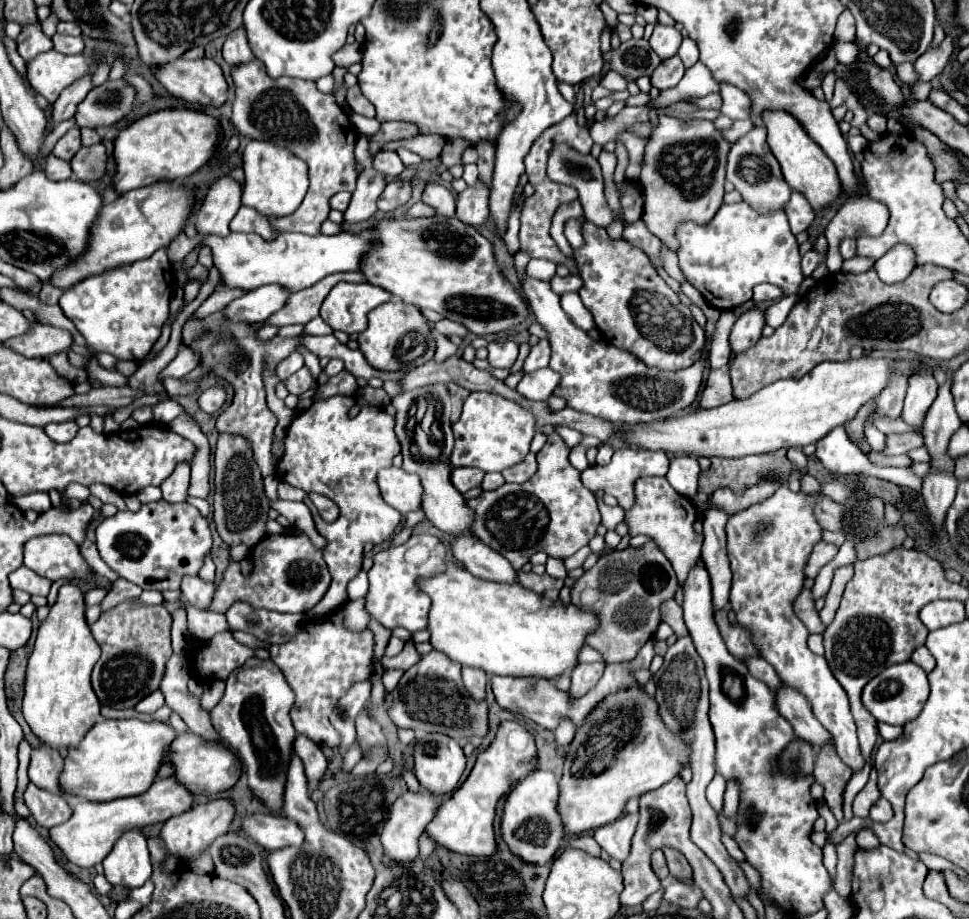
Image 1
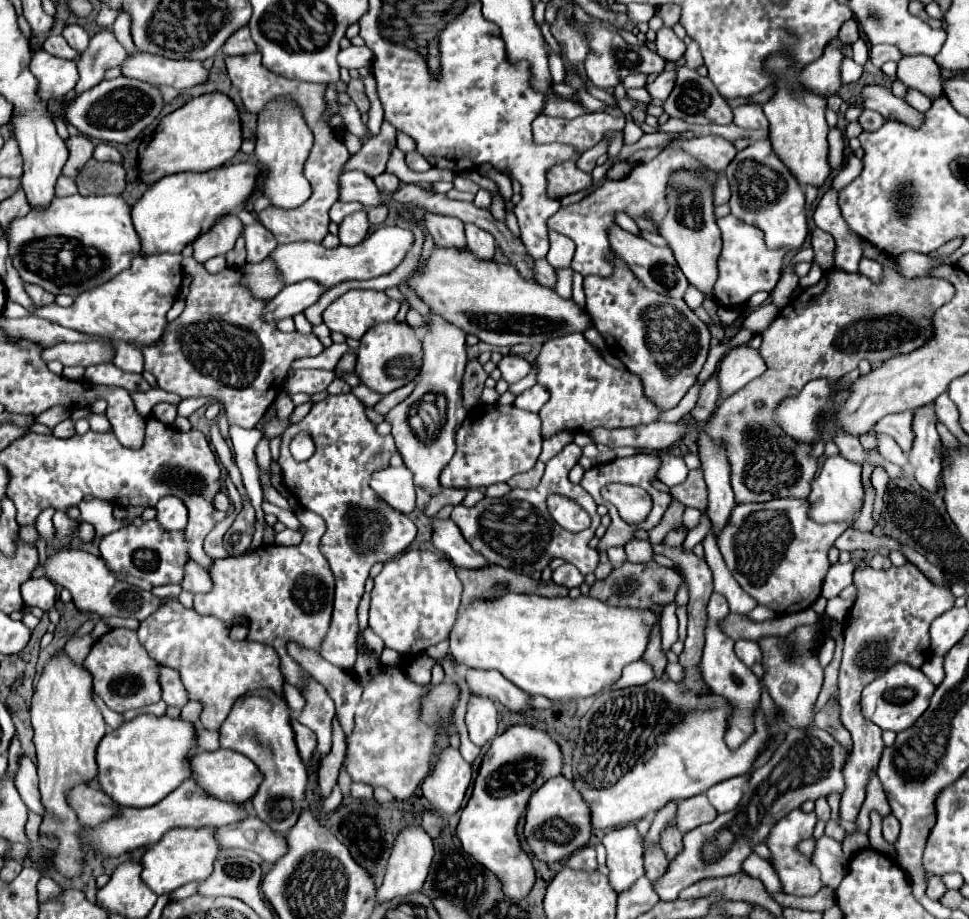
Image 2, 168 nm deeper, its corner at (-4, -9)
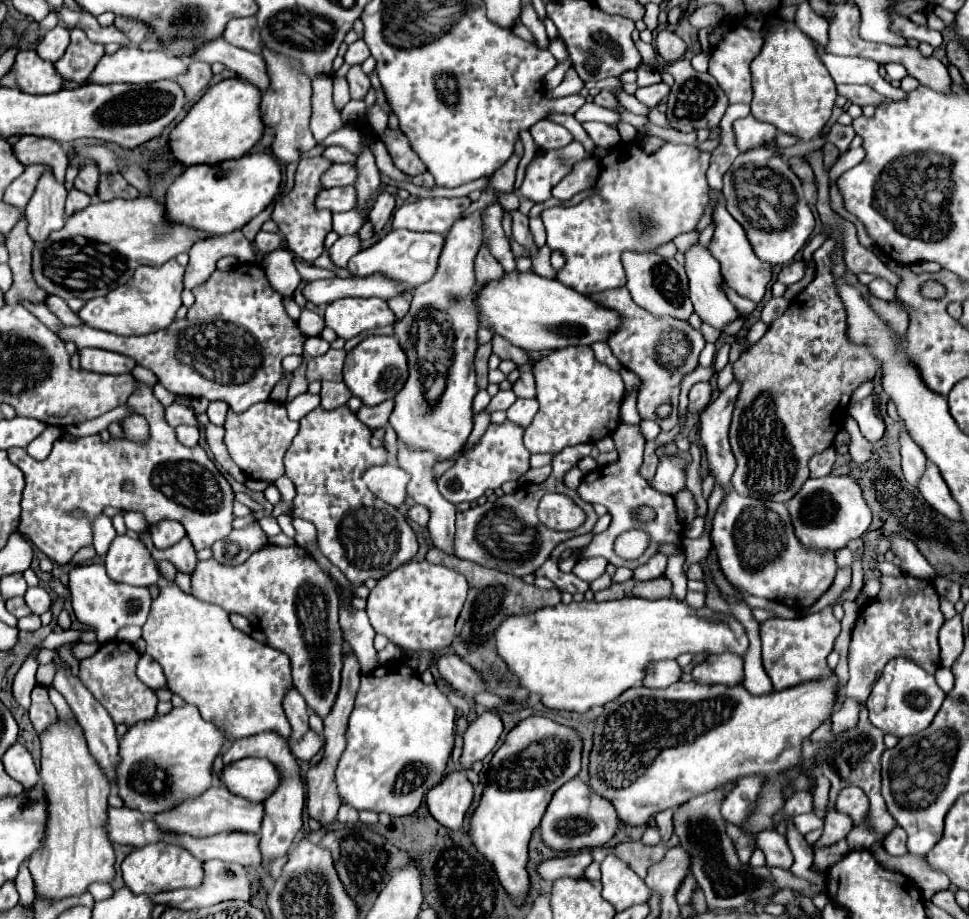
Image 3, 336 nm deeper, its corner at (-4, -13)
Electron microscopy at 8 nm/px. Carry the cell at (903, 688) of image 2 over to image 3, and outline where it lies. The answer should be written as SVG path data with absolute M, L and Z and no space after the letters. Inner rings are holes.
M893 658L883 668L867 698L869 722L881 728L885 734L893 734L897 738L913 736L927 728L927 724L931 724L931 720L943 704L943 698L945 692L937 686L931 674L923 672L923 668L919 668L915 662L907 658Z

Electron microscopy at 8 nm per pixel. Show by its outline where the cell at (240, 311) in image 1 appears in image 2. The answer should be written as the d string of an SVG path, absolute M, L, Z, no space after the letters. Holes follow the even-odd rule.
M301 280L299 284L289 284L285 286L269 304L267 304L267 320L281 320L285 316L295 316L297 312L303 312L323 292L329 288L323 288L323 284L315 284L315 280Z

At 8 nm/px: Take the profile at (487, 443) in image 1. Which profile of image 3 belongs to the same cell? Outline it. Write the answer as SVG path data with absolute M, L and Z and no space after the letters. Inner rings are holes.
M505 420L503 424L489 424L481 440L465 450L457 462L437 480L437 488L445 500L451 504L457 502L475 502L479 496L483 496L487 490L495 490L501 484L509 480L517 480L521 474L525 474L529 466L529 450L523 446L523 428L517 424L511 424L511 420Z

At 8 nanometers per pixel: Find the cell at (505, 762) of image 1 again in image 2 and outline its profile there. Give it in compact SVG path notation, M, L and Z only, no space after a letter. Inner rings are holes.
M517 724L495 736L491 748L483 756L473 794L461 812L457 836L463 850L491 870L503 884L503 892L513 900L527 898L535 884L535 870L529 854L517 836L519 818L525 816L529 798L549 778L561 774L563 752L559 744L541 728Z

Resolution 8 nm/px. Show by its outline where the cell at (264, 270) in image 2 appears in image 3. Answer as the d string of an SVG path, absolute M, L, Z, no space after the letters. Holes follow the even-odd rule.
M279 248L279 250L271 252L263 260L261 266L263 266L267 280L275 292L279 292L283 298L293 296L293 292L301 284L301 276L295 268L293 254L287 248Z

